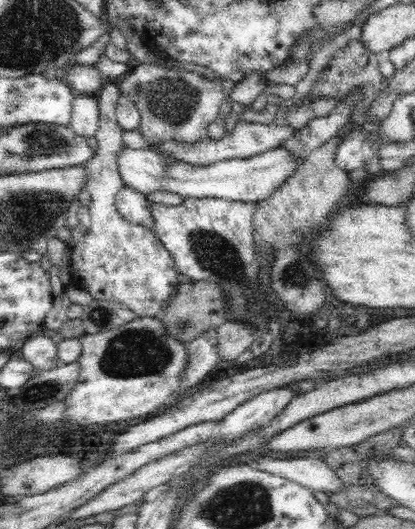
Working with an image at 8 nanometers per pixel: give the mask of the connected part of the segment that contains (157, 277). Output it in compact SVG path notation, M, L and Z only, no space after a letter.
M119 80L106 81L102 87L102 94L96 99L99 115L98 130L94 137L98 141L98 146L91 159L85 163L85 170L87 170L87 187L85 188L89 190L92 197L91 205L88 207L91 212L92 224L88 235L84 235L77 247L71 252L73 264L68 267L68 271L74 282L82 289L87 290L93 299L121 303L131 308L137 316L156 316L161 312L161 309L170 303L169 299L178 291L180 273L175 268L171 254L157 240L151 224L148 224L147 227L129 224L117 213L115 207L116 195L123 187L127 186L123 183L123 176L119 172L119 153L124 147L122 142L124 129L119 126L115 115L115 109L117 109L117 103L119 103L121 95Z

